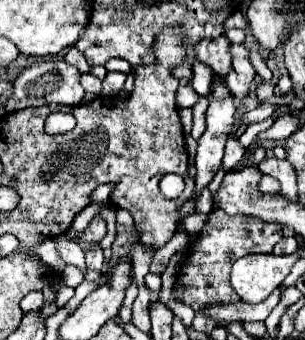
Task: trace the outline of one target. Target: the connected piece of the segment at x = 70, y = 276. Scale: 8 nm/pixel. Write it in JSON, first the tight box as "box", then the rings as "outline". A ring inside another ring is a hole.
{"box":[61,265,84,288],"outline":[[[72,265],[65,266],[61,277],[65,285],[73,288],[76,288],[84,280],[84,274],[80,269]]]}

